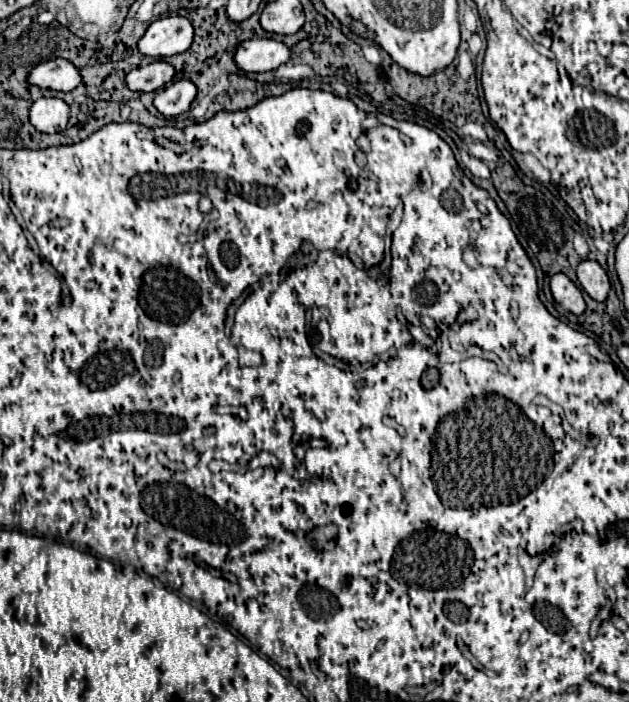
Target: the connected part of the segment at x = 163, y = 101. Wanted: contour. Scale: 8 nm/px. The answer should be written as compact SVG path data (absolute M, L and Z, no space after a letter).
M178 79L166 83L162 89L156 91L154 107L166 117L176 117L190 109L194 97L196 97L196 85L188 79Z

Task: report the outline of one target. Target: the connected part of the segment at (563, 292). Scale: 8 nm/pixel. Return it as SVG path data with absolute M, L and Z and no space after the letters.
M558 273L558 275L552 277L550 289L552 289L554 299L556 299L564 309L568 309L568 311L574 313L574 315L582 315L582 313L584 313L586 303L584 303L582 291L580 291L564 273Z

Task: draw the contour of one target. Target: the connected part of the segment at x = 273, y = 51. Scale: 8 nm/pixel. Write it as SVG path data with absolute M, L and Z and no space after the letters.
M274 39L242 41L234 53L234 63L244 73L272 71L278 69L288 59L290 59L288 47Z

